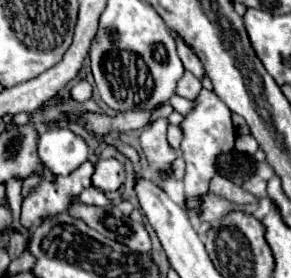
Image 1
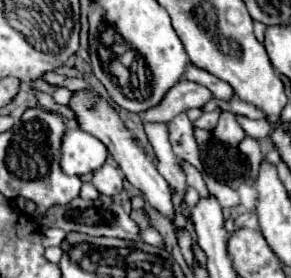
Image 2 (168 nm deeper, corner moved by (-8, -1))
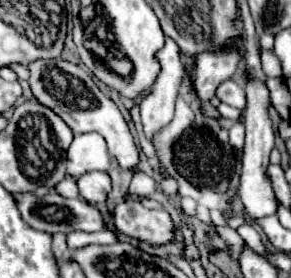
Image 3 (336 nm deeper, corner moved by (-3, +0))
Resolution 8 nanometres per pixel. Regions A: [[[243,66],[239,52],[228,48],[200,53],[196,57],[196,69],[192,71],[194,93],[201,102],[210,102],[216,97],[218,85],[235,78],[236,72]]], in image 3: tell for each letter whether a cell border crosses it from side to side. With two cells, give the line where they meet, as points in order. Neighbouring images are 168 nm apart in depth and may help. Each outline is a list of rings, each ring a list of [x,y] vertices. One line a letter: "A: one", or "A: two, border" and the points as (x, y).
A: one

